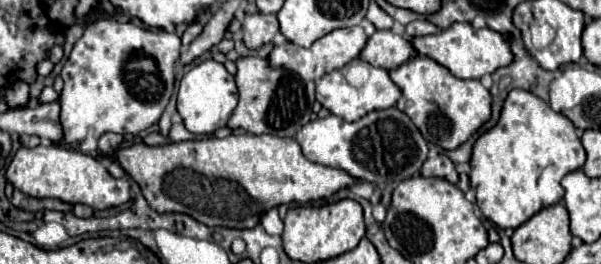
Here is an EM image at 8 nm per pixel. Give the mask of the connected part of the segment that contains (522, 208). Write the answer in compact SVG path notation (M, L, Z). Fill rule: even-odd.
M511 90L501 110L501 118L497 126L481 134L473 146L469 180L477 198L477 206L481 208L483 216L503 230L507 228L515 230L543 208L561 202L565 196L561 178L569 172L579 170L583 164L585 164L585 150L569 118L565 118L559 112L553 112L547 102L543 102L541 98L537 98L527 90Z

